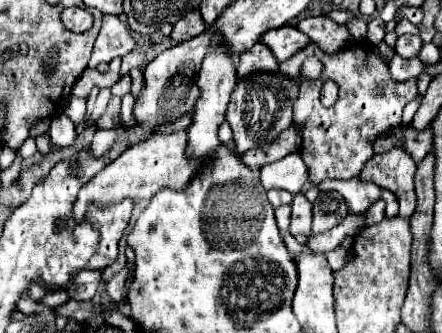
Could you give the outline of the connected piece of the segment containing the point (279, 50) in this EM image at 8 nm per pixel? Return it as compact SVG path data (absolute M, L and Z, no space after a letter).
M284 25L280 29L270 29L268 33L264 33L260 37L260 43L264 43L276 55L278 61L286 61L298 49L306 47L310 43L310 39L308 39L308 35L304 35L296 27Z

